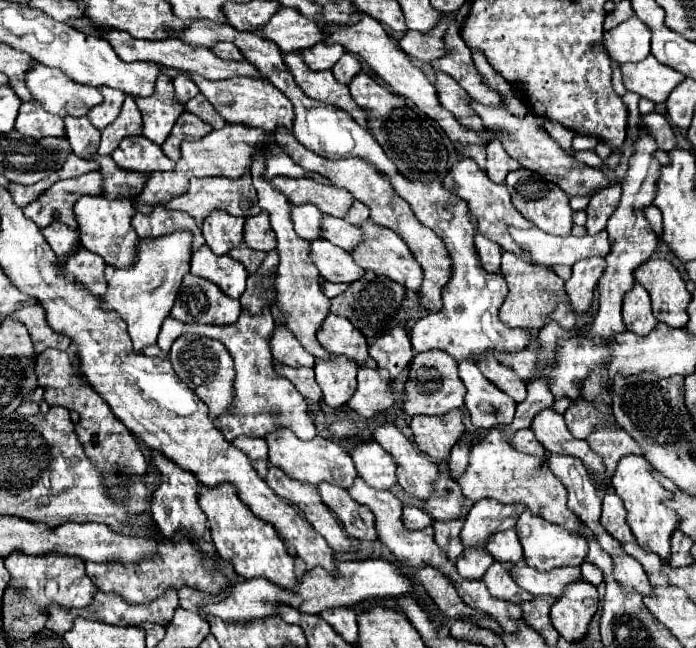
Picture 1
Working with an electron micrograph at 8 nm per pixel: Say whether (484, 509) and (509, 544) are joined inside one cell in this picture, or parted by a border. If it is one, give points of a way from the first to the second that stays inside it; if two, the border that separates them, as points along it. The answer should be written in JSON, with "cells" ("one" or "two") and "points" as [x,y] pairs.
{"cells":"two","points":[[486,547],[489,536],[492,536],[495,532],[500,532],[508,529],[515,529]]}

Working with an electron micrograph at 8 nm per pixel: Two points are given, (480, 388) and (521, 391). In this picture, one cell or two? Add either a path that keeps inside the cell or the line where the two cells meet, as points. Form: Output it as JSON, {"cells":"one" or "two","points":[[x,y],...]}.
{"cells":"two","points":[[477,363],[483,376],[490,383],[497,386],[499,390],[506,392],[516,404]]}

